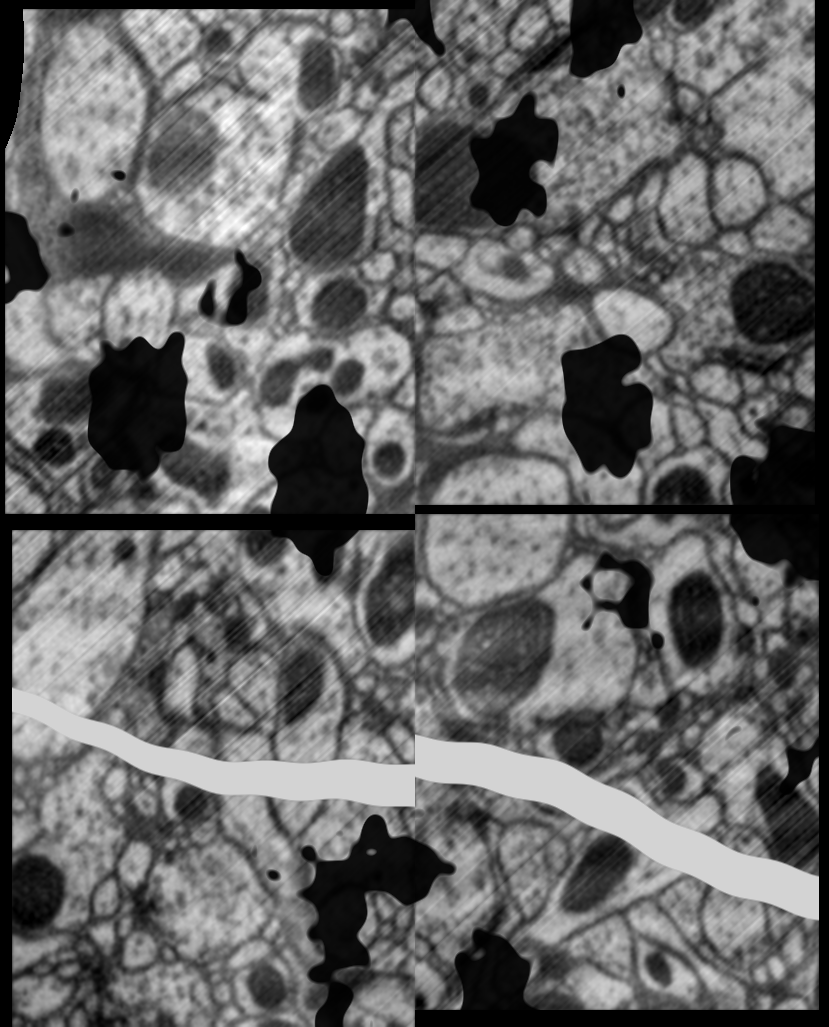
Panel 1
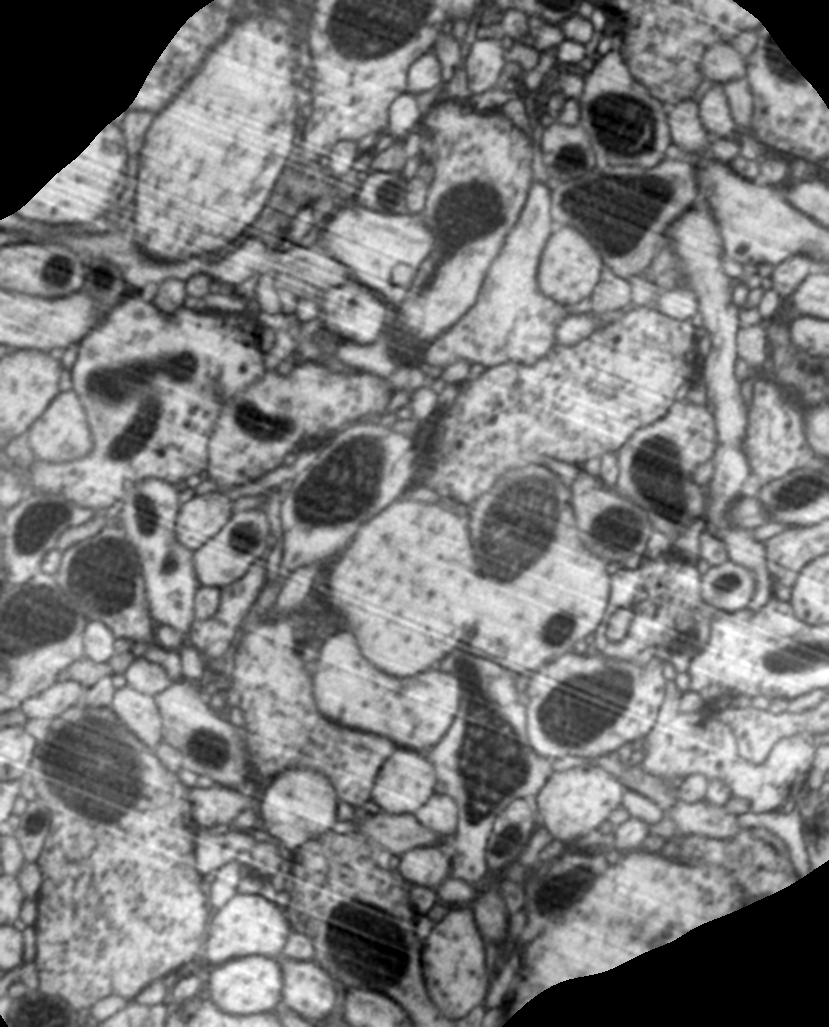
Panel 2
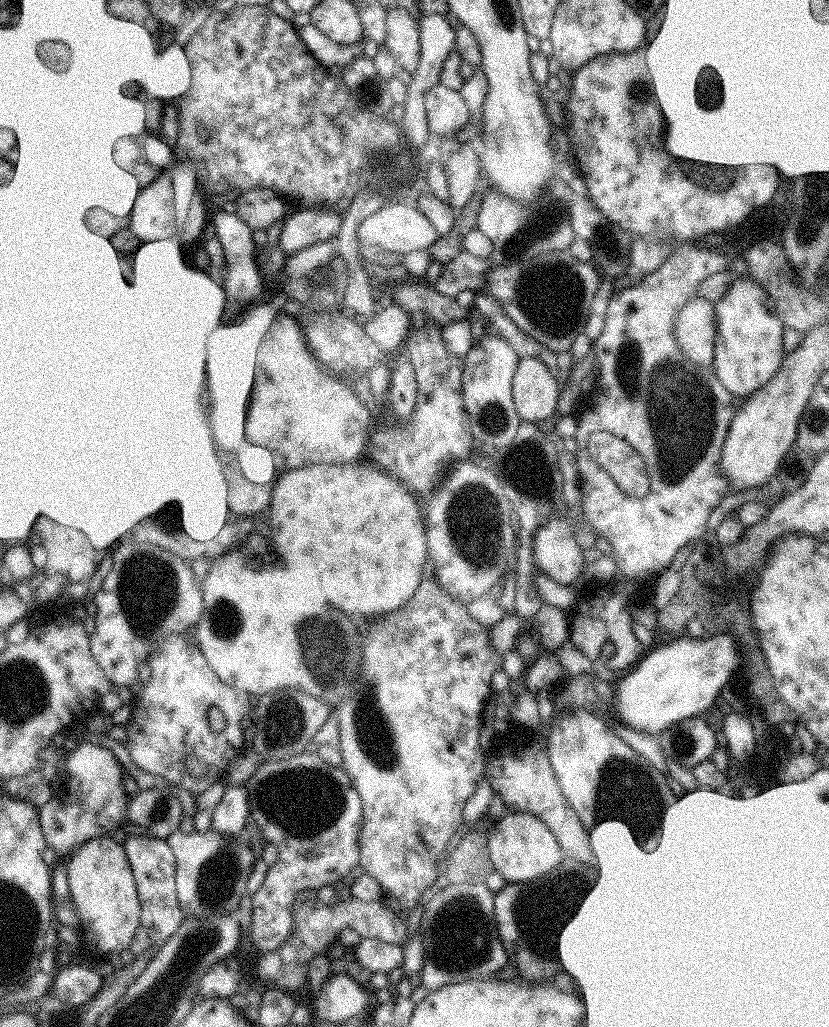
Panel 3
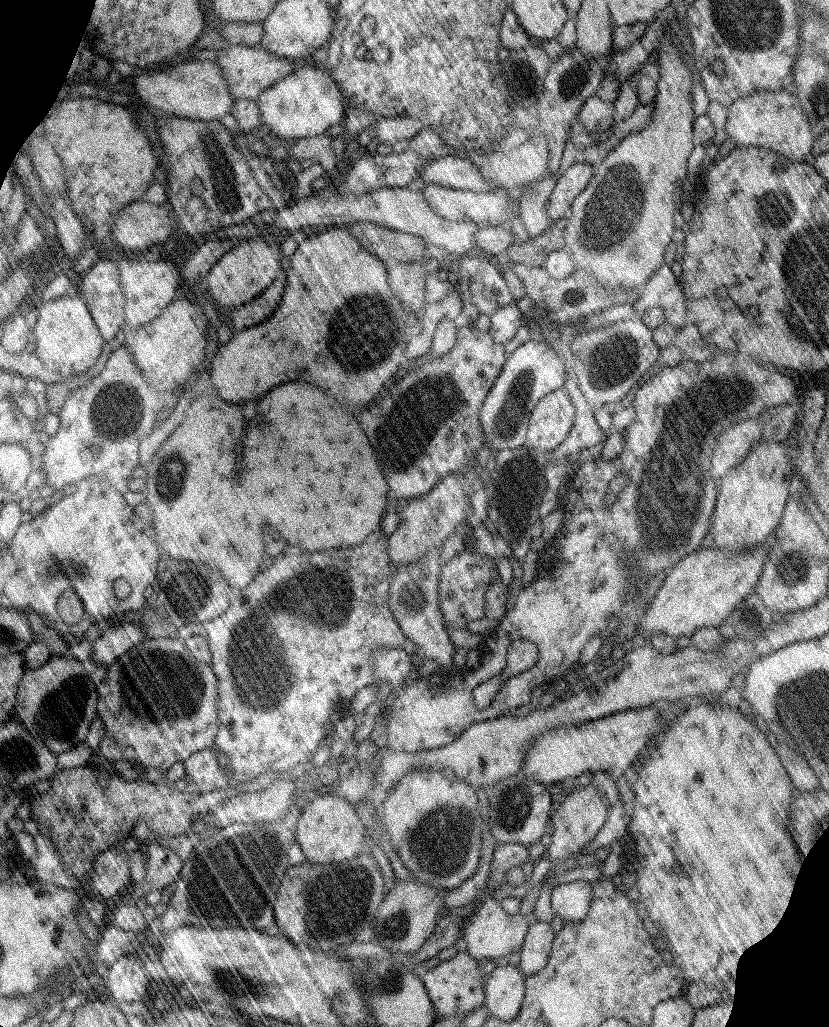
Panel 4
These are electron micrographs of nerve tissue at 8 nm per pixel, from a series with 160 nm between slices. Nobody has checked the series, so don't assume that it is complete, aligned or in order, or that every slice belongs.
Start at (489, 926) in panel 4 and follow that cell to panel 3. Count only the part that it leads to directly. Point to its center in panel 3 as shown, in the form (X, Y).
(528, 784)

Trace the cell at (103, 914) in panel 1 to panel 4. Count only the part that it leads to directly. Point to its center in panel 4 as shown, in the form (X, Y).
(534, 955)

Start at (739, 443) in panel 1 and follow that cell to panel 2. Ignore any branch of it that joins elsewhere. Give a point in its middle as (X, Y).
(397, 832)

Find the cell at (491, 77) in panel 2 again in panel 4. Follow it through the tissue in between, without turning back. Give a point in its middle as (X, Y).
(504, 1000)

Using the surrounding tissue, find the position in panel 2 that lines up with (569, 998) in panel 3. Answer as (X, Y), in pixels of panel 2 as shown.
(667, 145)

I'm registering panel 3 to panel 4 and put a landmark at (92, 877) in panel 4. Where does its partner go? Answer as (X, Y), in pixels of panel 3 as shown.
(330, 998)

